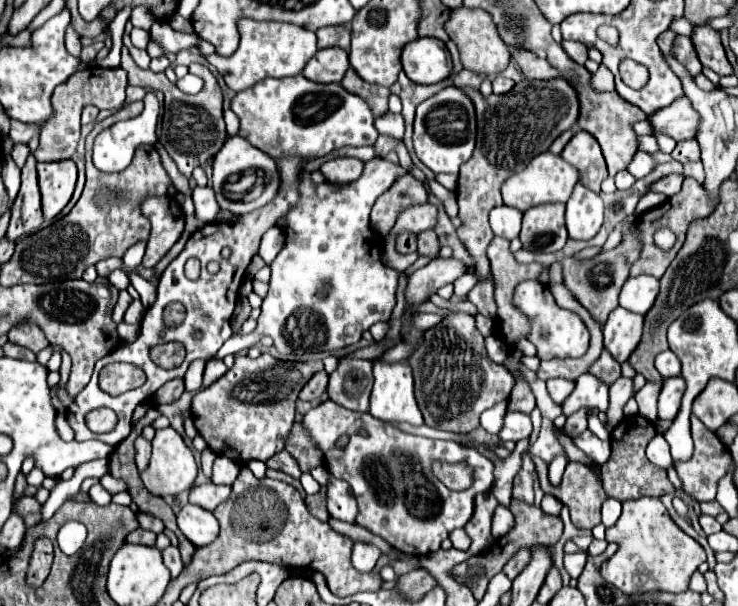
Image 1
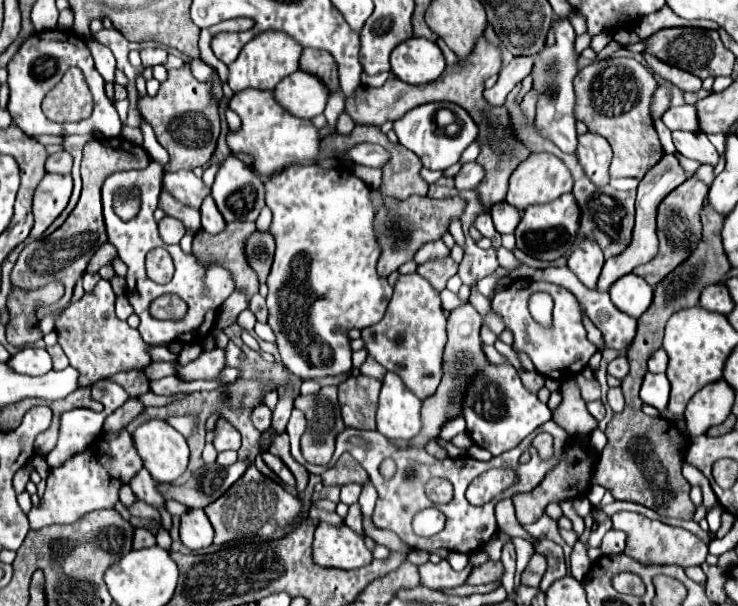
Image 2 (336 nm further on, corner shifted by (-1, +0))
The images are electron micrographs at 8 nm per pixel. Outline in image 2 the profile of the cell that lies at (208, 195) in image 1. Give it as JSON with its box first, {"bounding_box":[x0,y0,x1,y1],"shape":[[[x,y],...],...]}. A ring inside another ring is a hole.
{"bounding_box":[201,197,225,233],"shape":[[[207,197],[201,205],[201,229],[207,233],[221,233],[225,229],[225,219],[219,213],[215,201],[211,201],[211,197]]]}

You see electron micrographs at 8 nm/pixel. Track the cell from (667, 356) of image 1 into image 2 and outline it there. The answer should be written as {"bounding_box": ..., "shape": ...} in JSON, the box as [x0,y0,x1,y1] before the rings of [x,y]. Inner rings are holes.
{"bounding_box":[649,349,667,373],"shape":[[[659,349],[649,359],[649,371],[651,373],[665,373],[665,369],[667,369],[667,353],[665,353],[665,349]]]}

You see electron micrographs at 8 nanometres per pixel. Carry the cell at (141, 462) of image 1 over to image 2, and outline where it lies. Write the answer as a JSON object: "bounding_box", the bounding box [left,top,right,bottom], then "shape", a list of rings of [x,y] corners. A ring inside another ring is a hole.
{"bounding_box":[131,469,171,529],"shape":[[[141,469],[135,475],[135,479],[131,481],[131,489],[133,489],[135,497],[141,499],[141,501],[145,501],[145,503],[149,503],[149,505],[153,505],[161,513],[161,525],[163,525],[163,529],[171,529],[171,515],[167,513],[165,499],[159,495],[159,491],[157,491],[155,485],[157,483],[153,481],[153,477],[149,475],[147,469]]]}

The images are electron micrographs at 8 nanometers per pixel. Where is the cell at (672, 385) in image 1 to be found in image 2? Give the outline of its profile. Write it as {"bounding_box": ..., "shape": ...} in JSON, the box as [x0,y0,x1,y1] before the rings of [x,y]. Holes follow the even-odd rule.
{"bounding_box":[641,373,669,411],"shape":[[[647,373],[641,385],[641,401],[665,411],[667,409],[667,401],[669,401],[669,379],[667,375],[655,375],[655,373]]]}

